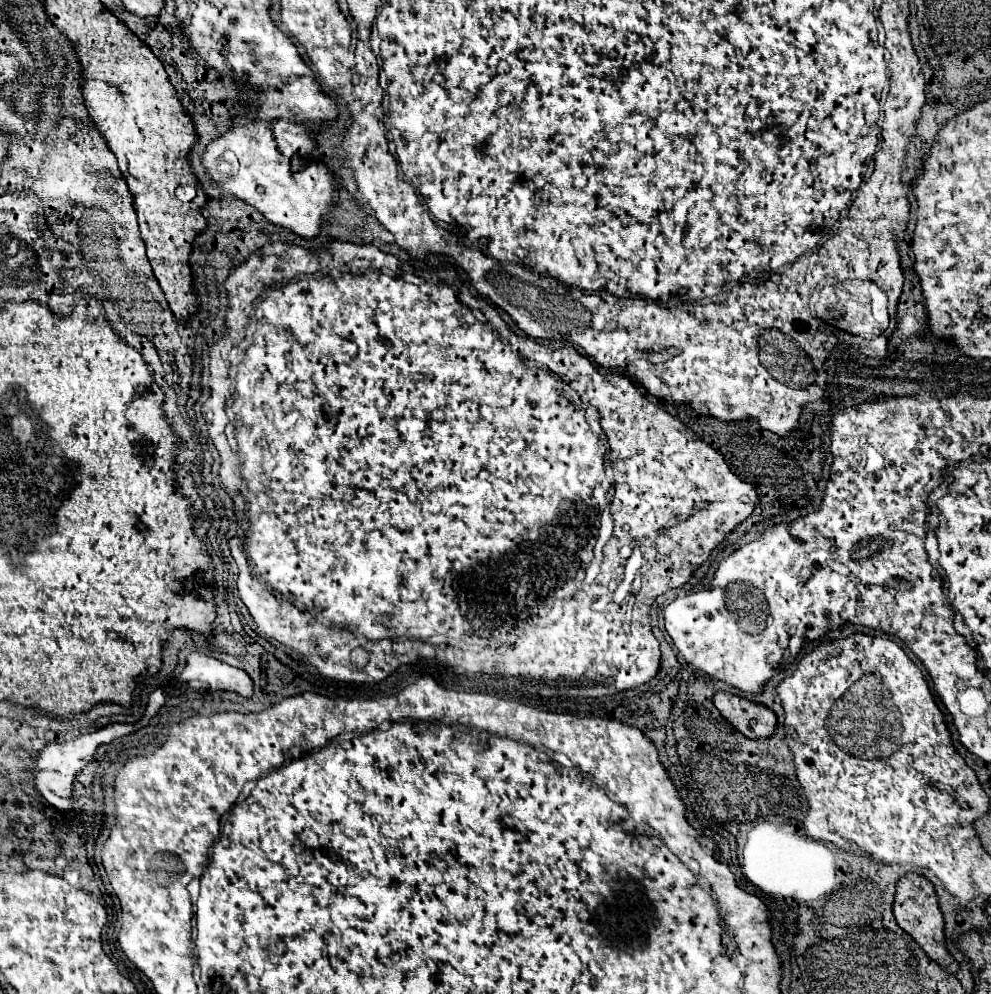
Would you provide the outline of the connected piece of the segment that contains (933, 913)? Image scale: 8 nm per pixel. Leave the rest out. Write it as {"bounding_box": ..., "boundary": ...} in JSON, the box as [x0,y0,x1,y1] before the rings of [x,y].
{"bounding_box":[894,874,958,972],"boundary":[[[906,874],[898,880],[896,884],[896,898],[894,898],[894,916],[900,928],[904,928],[922,948],[924,952],[936,960],[940,966],[944,966],[950,972],[958,970],[958,964],[952,960],[952,956],[948,954],[946,946],[944,946],[944,918],[942,912],[938,908],[938,896],[936,896],[936,888],[930,880],[926,880],[920,874]]]}

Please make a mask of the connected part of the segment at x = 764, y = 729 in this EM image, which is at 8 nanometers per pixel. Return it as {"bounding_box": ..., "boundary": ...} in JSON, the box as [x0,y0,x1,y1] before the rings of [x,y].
{"bounding_box":[714,692,778,740],"boundary":[[[716,692],[714,706],[746,738],[758,740],[758,738],[770,738],[770,734],[776,734],[776,726],[778,726],[776,714],[766,706],[738,698],[730,692]]]}

